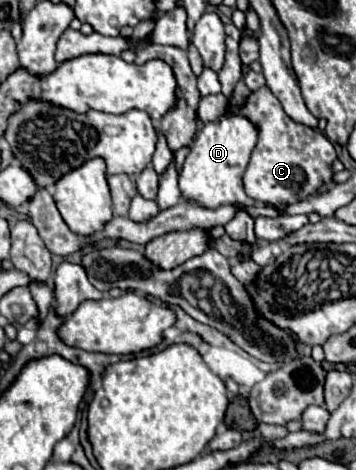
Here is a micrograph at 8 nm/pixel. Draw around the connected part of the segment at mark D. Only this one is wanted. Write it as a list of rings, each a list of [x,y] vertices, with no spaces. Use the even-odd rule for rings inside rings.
[[[226,112],[216,122],[208,122],[190,146],[190,154],[182,164],[182,172],[178,176],[182,196],[202,208],[218,208],[222,204],[255,206],[256,201],[244,194],[242,174],[248,166],[250,152],[256,146],[256,138],[256,126],[238,114]]]

